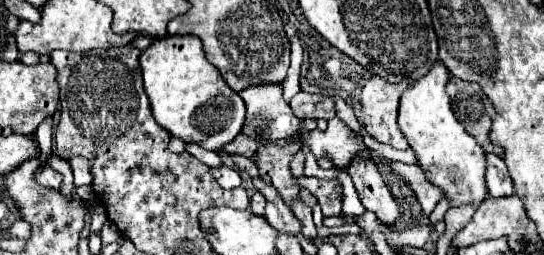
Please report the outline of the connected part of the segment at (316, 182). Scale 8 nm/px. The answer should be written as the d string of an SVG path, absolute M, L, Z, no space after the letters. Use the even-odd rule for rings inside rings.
M297 178L303 188L307 188L319 202L323 216L341 214L341 184L339 180L319 180L319 178Z

